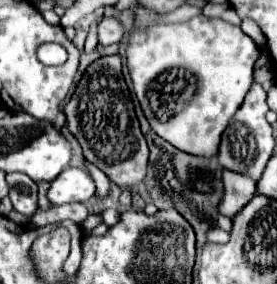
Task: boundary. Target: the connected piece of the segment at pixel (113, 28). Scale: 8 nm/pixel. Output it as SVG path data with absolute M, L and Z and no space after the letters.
M102 19L100 21L100 25L98 25L98 41L102 45L118 43L122 39L122 35L124 35L124 29L116 19Z

